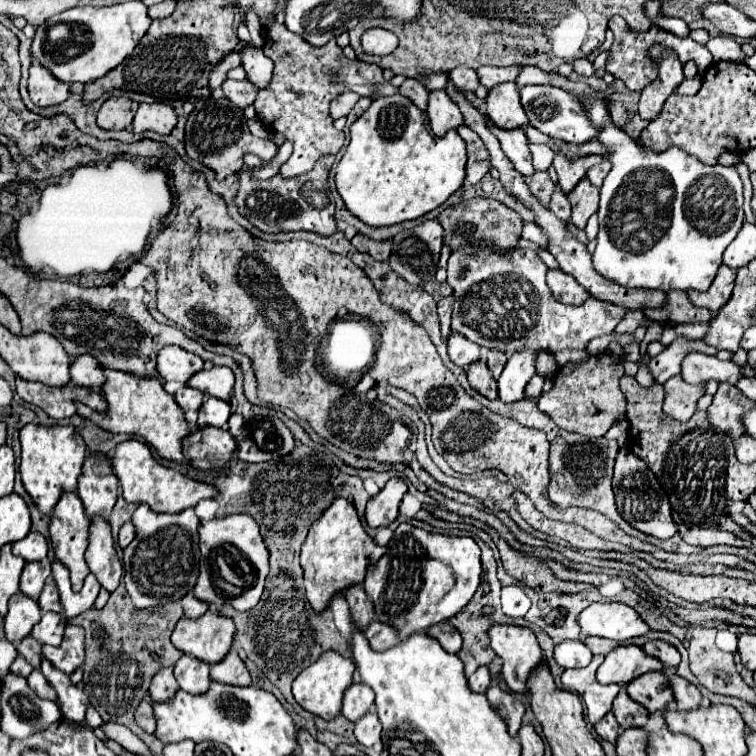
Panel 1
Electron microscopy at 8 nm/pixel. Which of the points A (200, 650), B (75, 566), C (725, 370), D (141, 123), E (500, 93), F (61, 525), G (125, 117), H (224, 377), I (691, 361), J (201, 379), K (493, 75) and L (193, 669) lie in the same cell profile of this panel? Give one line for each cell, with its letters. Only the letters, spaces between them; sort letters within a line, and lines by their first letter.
A
B F
C I
D
E
G
H J
K
L

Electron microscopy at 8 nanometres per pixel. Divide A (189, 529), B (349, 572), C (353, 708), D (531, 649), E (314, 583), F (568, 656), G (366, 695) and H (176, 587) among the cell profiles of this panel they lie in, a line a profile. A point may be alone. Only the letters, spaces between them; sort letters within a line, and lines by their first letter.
A H
B E
C G
D
F

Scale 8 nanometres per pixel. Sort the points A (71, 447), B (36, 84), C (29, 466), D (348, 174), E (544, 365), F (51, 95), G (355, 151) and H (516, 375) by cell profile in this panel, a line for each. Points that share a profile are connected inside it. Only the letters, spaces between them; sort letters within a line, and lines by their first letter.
A C
B F
D G
E
H

